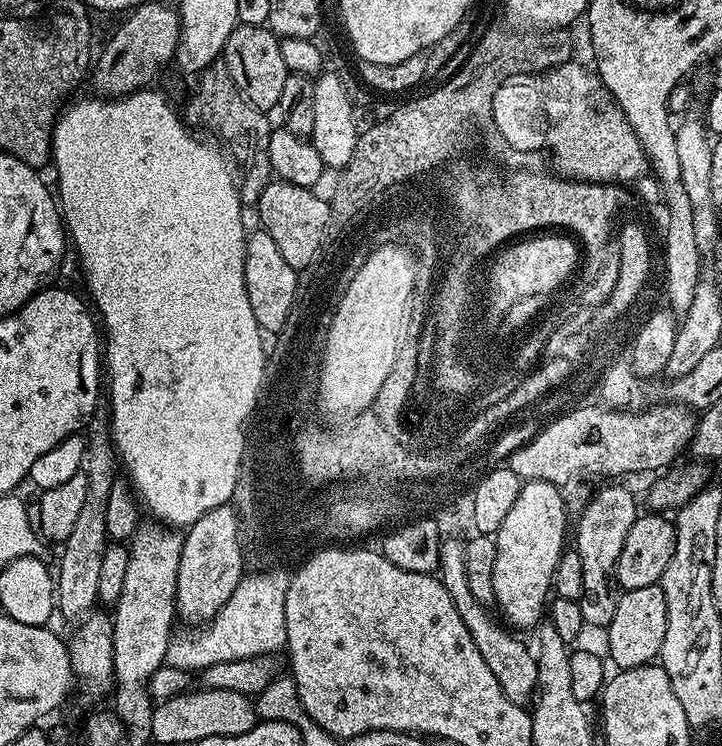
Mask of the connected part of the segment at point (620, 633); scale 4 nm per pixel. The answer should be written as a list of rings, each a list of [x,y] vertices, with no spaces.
[[[659,584],[642,586],[638,590],[624,590],[619,593],[614,618],[608,623],[608,652],[617,669],[637,668],[651,664],[660,655],[662,638],[666,638],[666,594]]]

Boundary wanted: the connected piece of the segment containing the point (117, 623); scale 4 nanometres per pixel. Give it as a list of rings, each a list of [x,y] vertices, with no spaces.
[[[152,524],[138,527],[130,540],[126,586],[122,586],[122,594],[111,613],[112,674],[117,684],[114,712],[125,726],[132,723],[134,714],[141,717],[151,713],[154,701],[148,693],[148,679],[154,670],[165,667],[168,646],[174,639],[172,623],[178,620],[176,583],[184,541],[179,531]]]

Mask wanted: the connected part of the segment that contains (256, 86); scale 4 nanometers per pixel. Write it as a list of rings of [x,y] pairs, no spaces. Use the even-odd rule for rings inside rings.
[[[240,24],[230,34],[222,53],[222,63],[240,88],[240,93],[261,110],[275,109],[279,105],[282,86],[288,77],[289,70],[283,62],[280,43],[276,33],[267,26]]]

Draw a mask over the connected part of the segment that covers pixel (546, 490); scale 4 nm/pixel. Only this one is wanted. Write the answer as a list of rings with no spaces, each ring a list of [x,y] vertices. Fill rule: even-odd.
[[[527,481],[521,487],[510,514],[506,514],[506,522],[502,522],[494,534],[495,607],[500,608],[501,614],[513,624],[513,629],[535,629],[539,625],[554,588],[556,567],[566,551],[564,535],[567,532],[569,535],[570,513],[564,505],[564,492],[550,482]]]

